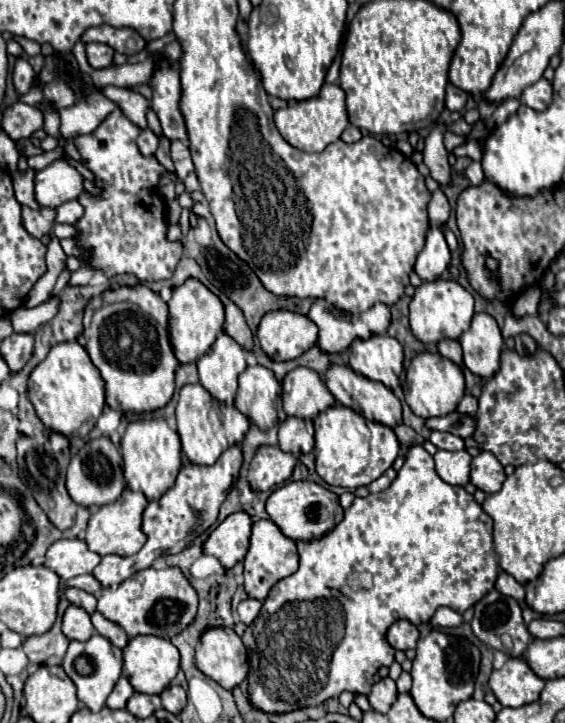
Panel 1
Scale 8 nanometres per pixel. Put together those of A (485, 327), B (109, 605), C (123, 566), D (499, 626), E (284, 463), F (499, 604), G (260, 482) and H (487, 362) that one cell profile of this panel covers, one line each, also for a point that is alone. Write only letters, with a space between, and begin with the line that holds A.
A H
B
C
D F
E G

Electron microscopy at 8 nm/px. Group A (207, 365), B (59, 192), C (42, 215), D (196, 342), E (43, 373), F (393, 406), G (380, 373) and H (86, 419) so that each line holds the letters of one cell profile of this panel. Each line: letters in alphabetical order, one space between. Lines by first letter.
A
B
C
D
E H
F
G

